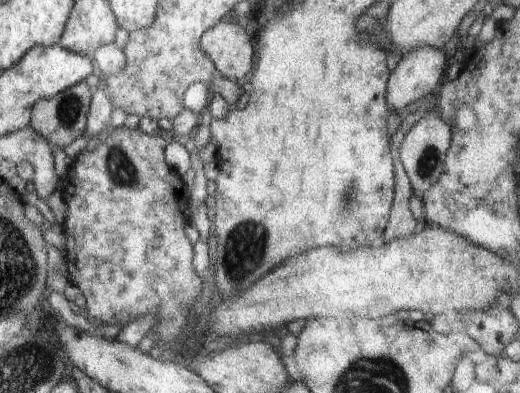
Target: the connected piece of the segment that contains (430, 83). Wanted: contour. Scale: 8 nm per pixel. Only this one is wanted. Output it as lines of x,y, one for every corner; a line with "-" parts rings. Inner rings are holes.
430,47
414,49
402,56
387,80
386,100
388,108
401,114
410,102
420,102
432,94
432,90
438,86
438,83
445,79
447,59
442,49

